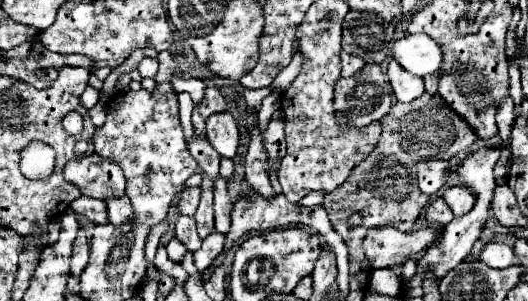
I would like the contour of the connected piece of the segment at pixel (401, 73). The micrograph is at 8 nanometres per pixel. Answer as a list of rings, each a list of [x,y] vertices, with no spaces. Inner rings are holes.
[[[394,58],[388,64],[388,80],[398,102],[412,102],[424,94],[424,80],[406,72]]]

